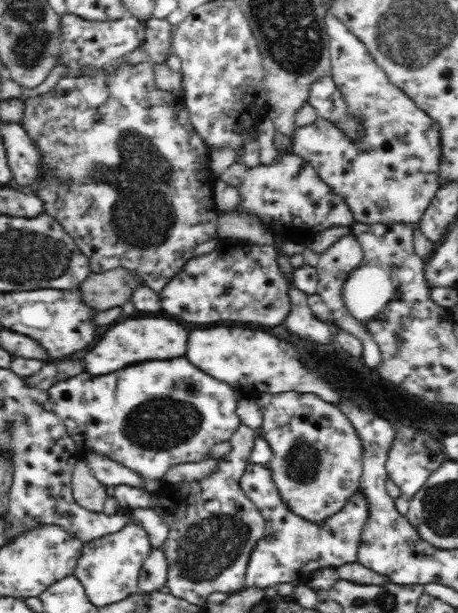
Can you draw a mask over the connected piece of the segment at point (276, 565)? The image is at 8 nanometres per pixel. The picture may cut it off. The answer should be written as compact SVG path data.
M251 464L239 481L245 496L257 506L263 516L265 533L256 543L246 569L245 588L266 589L280 583L293 583L295 587L309 585L312 575L324 567L337 568L358 561L358 547L366 526L370 507L362 491L351 496L347 503L323 523L311 523L295 515L283 502L277 486L271 478L271 470L265 465Z

